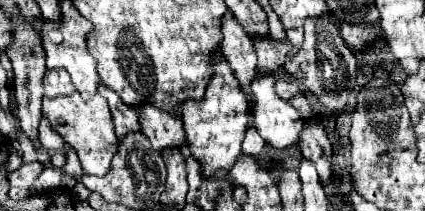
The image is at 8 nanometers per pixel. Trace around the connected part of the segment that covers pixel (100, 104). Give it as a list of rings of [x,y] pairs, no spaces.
[[[48,70],[44,76],[42,114],[50,118],[52,128],[64,138],[64,142],[76,148],[86,174],[106,176],[110,172],[112,158],[118,152],[118,138],[114,132],[108,102],[102,96],[92,96],[88,102],[84,102],[64,70]]]

